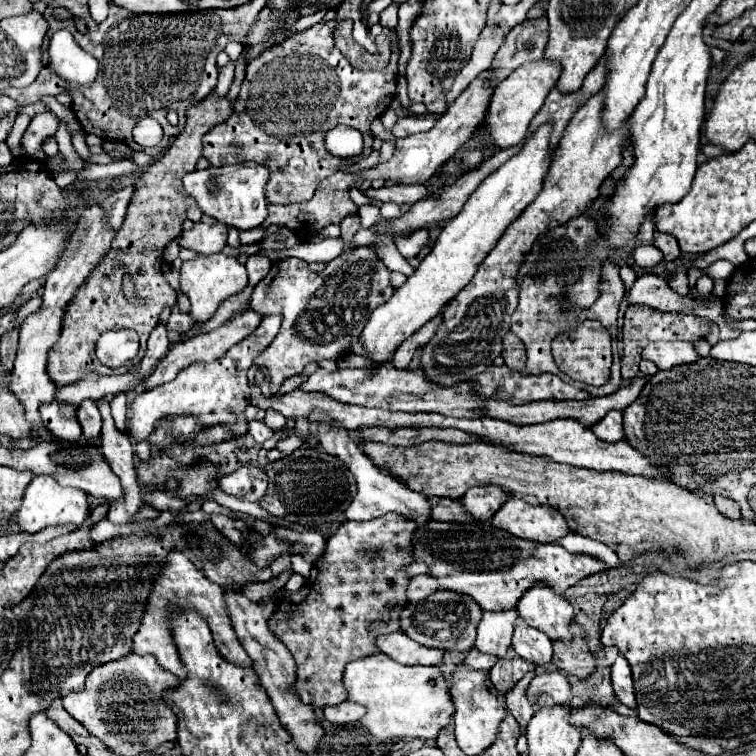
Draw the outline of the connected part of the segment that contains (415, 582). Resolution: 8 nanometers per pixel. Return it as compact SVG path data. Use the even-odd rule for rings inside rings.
M415 575L409 579L409 587L407 587L407 601L415 603L421 601L423 597L429 597L431 593L435 593L435 581L431 581L431 577L427 575Z

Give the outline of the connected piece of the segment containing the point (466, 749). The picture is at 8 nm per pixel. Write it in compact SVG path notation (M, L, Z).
M465 661L457 663L451 671L449 689L455 705L455 737L461 751L467 755L479 755L483 749L487 749L487 745L491 745L491 741L495 739L495 729L499 721L505 717L503 705L489 691L485 681L487 681L487 673L469 667Z

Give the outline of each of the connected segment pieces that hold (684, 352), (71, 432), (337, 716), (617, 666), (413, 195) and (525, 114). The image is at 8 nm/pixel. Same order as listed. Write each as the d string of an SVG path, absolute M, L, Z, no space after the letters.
M653 341L641 351L641 357L647 361L653 361L659 369L671 369L673 365L691 363L699 359L693 345L685 341L675 341L675 343Z
M47 403L43 405L43 409L39 409L43 425L47 427L47 431L51 433L53 441L79 441L81 437L81 427L77 423L75 417L75 409L73 405L63 405L63 403Z
M343 701L341 705L333 705L333 707L323 707L323 715L329 723L335 725L345 725L345 723L353 723L359 717L363 717L363 707Z
M623 655L617 657L617 661L613 663L611 667L611 683L613 683L613 691L617 695L617 699L635 709L637 701L635 701L635 693L633 693L633 679L631 679L631 669L629 669L629 663Z
M385 185L381 189L367 189L367 195L379 201L393 201L397 205L413 205L427 197L425 185Z
M545 57L539 61L529 61L521 67L517 67L507 79L503 79L491 97L489 103L489 115L487 125L491 131L491 139L497 147L513 147L523 141L527 135L529 123L535 117L535 113L541 109L547 93L551 91L551 85L557 83L561 75L559 61L547 61Z

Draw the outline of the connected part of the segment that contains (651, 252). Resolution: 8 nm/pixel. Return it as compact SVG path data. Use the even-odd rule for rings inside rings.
M639 245L633 249L635 265L641 269L653 269L663 261L663 253L655 245Z

